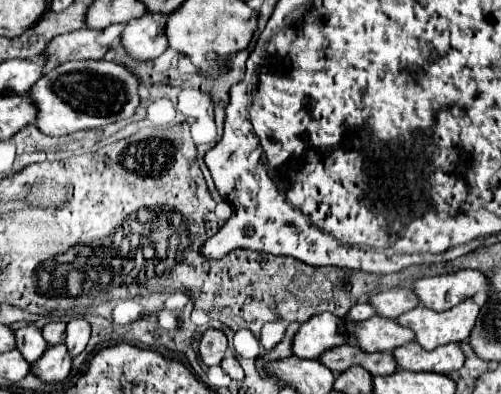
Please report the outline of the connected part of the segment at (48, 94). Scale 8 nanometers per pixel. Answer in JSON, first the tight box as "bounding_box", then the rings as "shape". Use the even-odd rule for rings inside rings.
{"bounding_box":[29,61,139,135],"shape":[[[67,61],[47,71],[29,91],[37,103],[37,125],[47,135],[69,135],[129,119],[139,105],[139,77],[115,61]]]}

